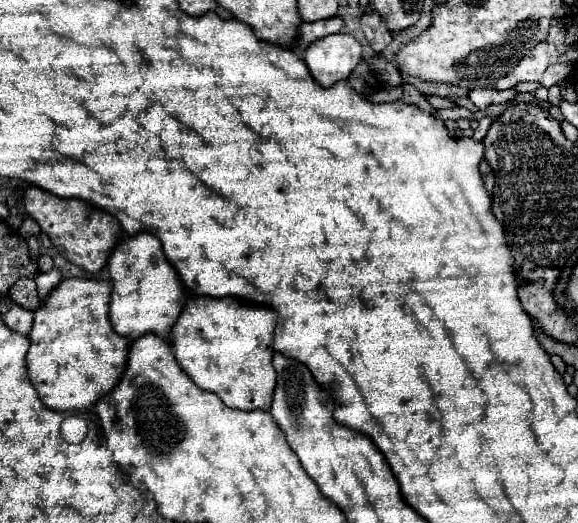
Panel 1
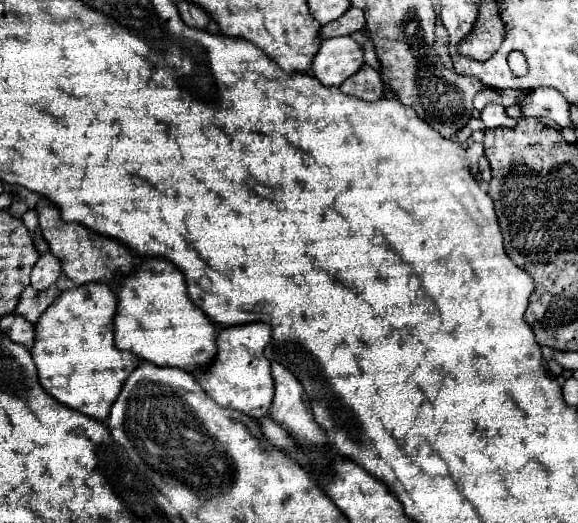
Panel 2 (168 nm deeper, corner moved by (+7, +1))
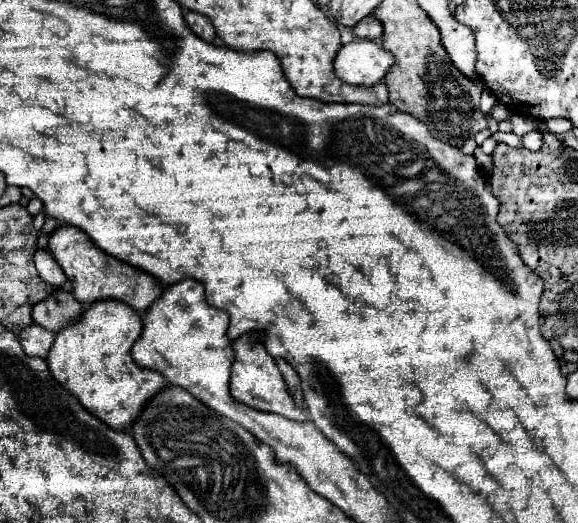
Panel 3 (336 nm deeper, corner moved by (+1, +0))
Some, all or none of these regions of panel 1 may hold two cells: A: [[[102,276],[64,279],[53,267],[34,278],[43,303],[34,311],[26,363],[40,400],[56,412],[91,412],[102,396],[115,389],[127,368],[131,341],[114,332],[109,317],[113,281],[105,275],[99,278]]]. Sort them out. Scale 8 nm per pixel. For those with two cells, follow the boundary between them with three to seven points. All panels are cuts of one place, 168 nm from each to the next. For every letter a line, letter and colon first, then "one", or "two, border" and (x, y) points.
A: two, border (63, 278), (52, 290), (43, 302)

